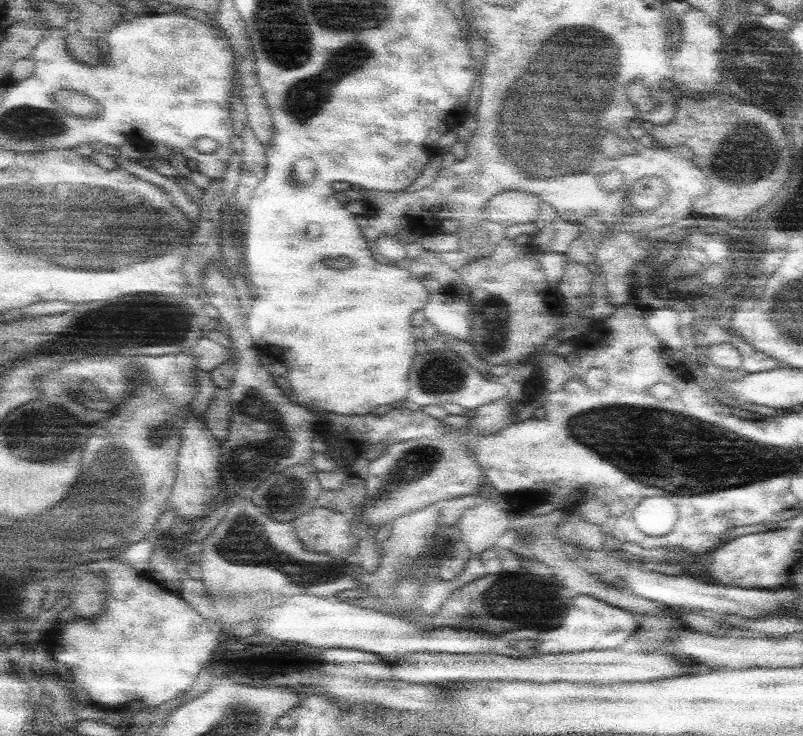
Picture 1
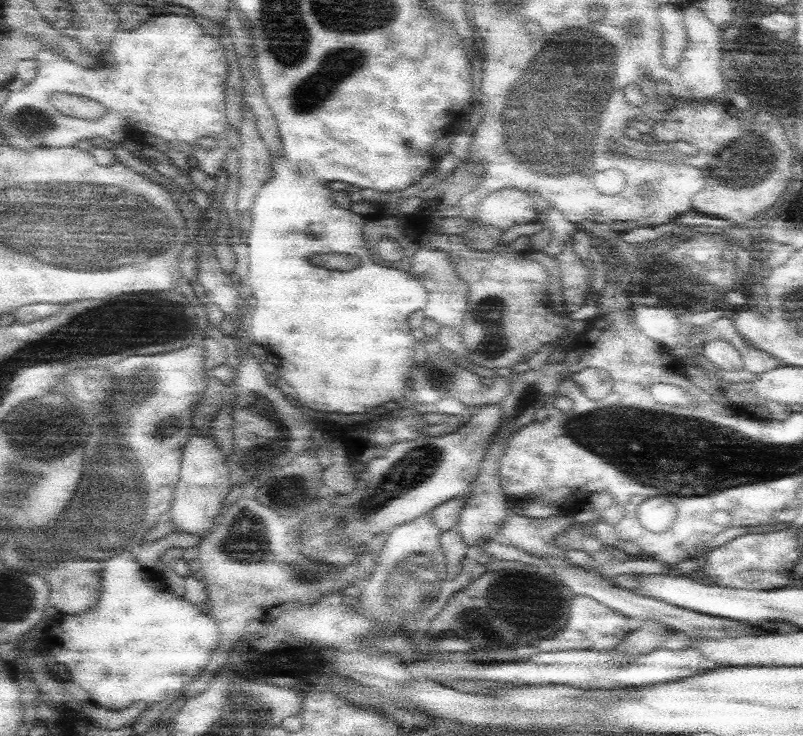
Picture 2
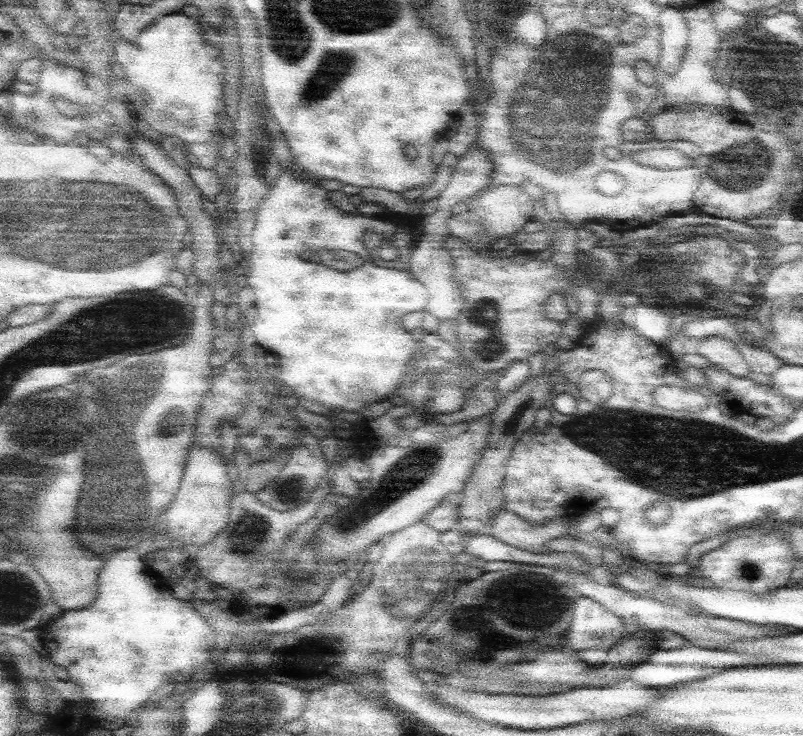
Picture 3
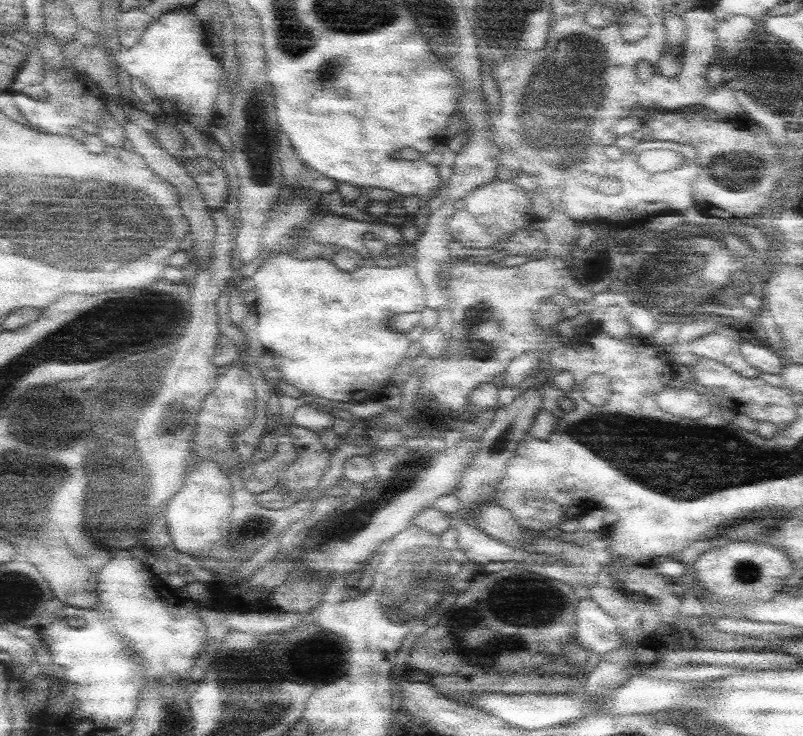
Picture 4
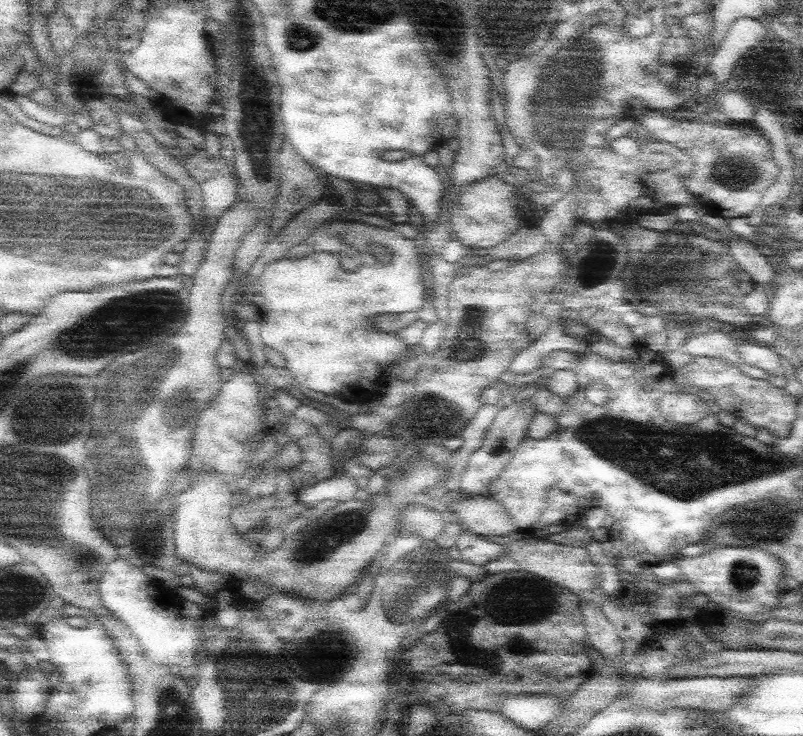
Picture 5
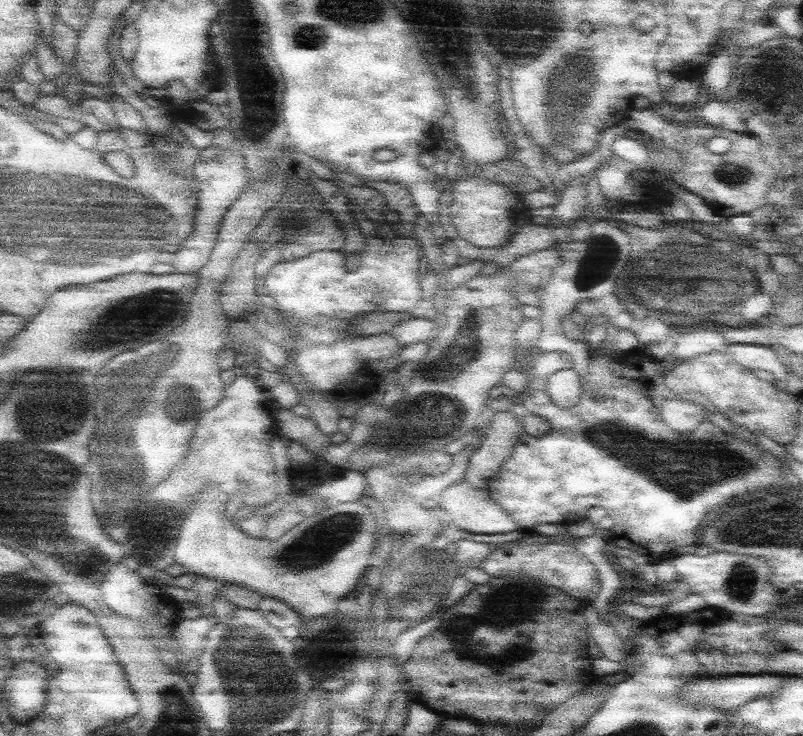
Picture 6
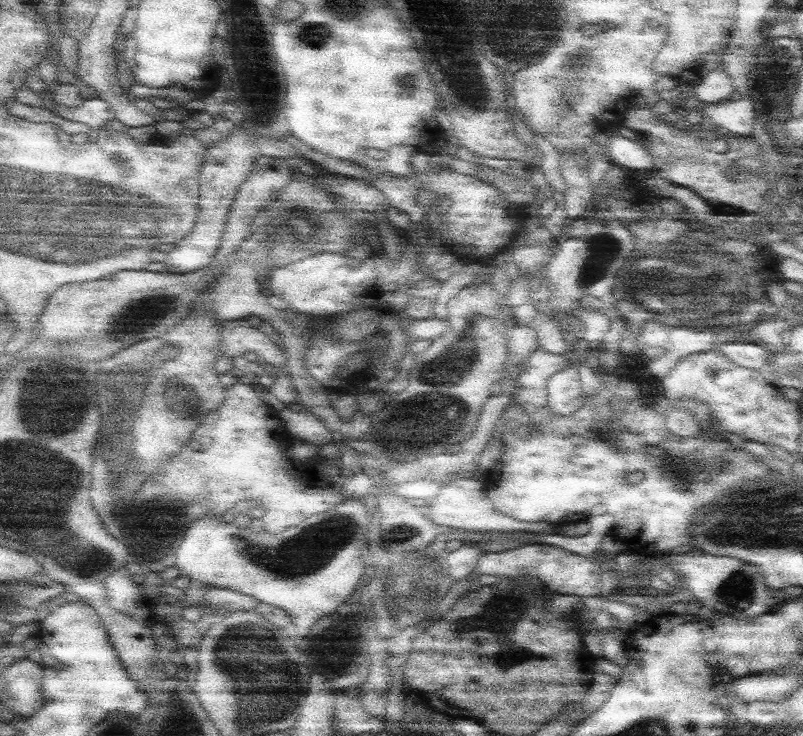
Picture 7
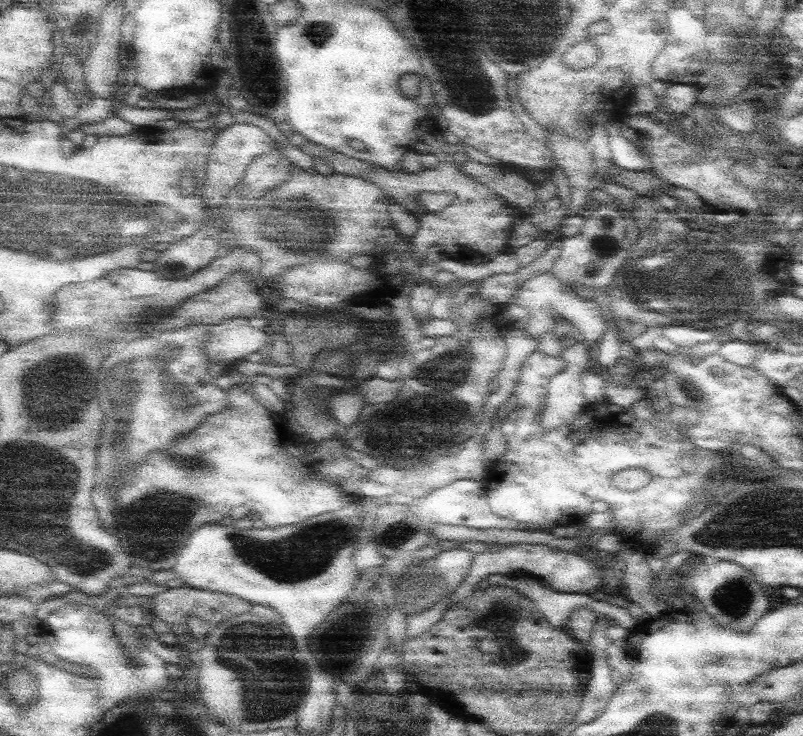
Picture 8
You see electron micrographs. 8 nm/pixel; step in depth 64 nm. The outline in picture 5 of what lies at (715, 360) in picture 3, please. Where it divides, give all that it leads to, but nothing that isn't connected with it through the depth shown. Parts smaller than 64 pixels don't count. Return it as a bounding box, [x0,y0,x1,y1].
[685,330,769,380]

